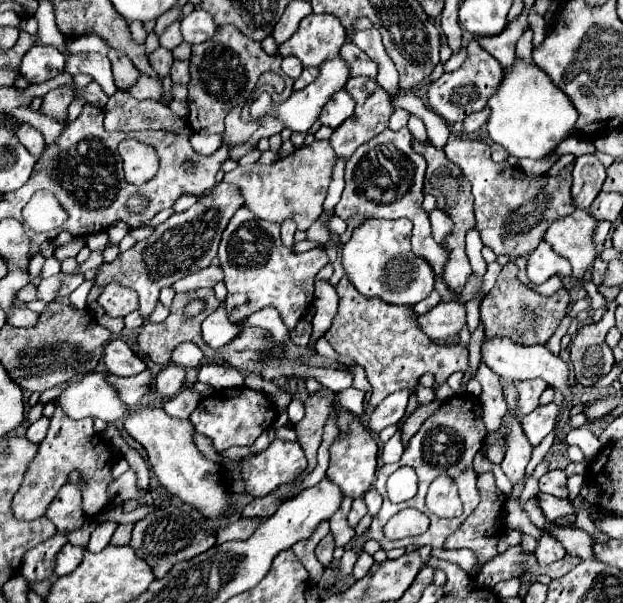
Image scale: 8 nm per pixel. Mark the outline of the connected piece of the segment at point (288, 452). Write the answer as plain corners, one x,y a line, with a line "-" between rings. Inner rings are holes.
274,439
272,445
242,461
242,477
252,497
264,497
280,483
288,483
306,469
306,455
298,441

